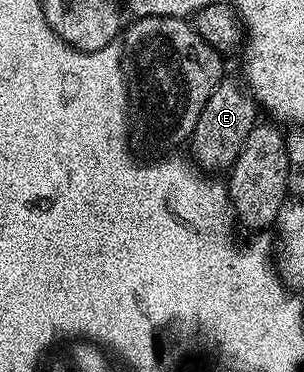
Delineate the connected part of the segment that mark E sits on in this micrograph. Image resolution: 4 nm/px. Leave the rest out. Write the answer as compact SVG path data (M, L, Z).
M221 81L215 92L211 92L211 100L203 104L203 112L199 112L199 120L193 129L191 158L206 172L217 172L213 170L225 172L232 168L247 136L259 121L259 107L253 101L252 94L243 89L240 81L237 81L238 83L229 81Z

